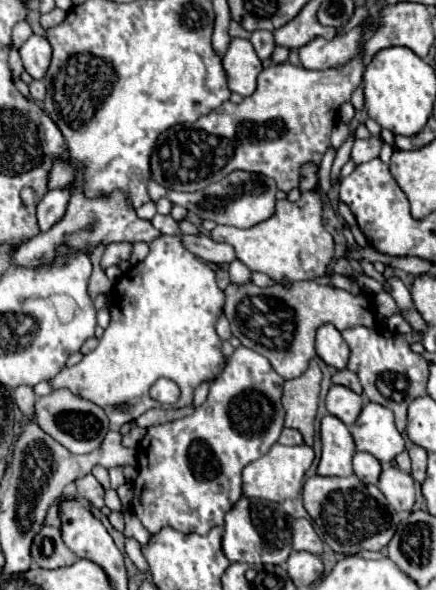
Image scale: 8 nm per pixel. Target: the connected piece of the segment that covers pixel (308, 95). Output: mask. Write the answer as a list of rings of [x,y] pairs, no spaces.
[[[362,52],[342,66],[318,72],[292,66],[288,62],[264,68],[258,76],[256,92],[244,98],[240,104],[228,100],[214,112],[198,118],[194,124],[176,124],[174,128],[162,132],[152,156],[152,178],[168,190],[196,192],[198,188],[226,178],[234,170],[248,170],[274,178],[282,192],[290,192],[298,186],[300,166],[304,162],[312,160],[320,164],[326,148],[330,146],[330,132],[336,124],[338,108],[340,104],[348,102],[352,92],[362,84],[362,72]]]

